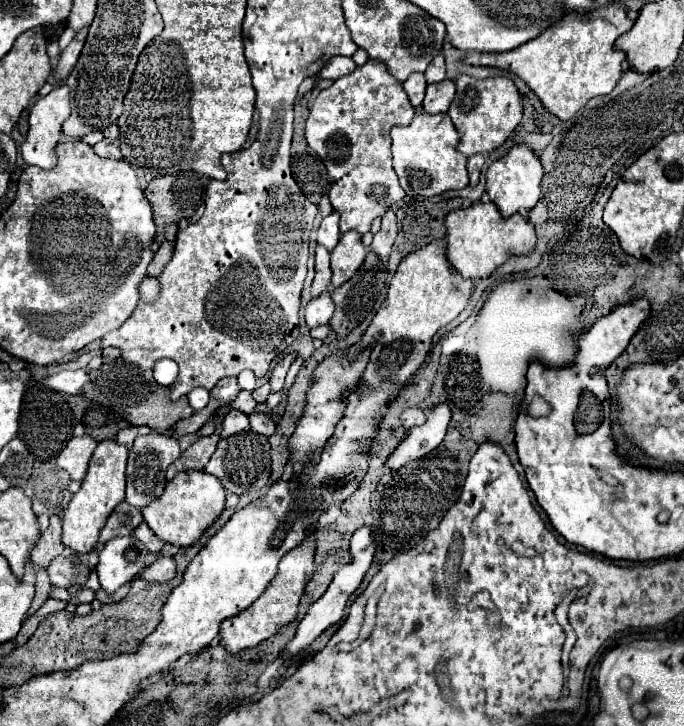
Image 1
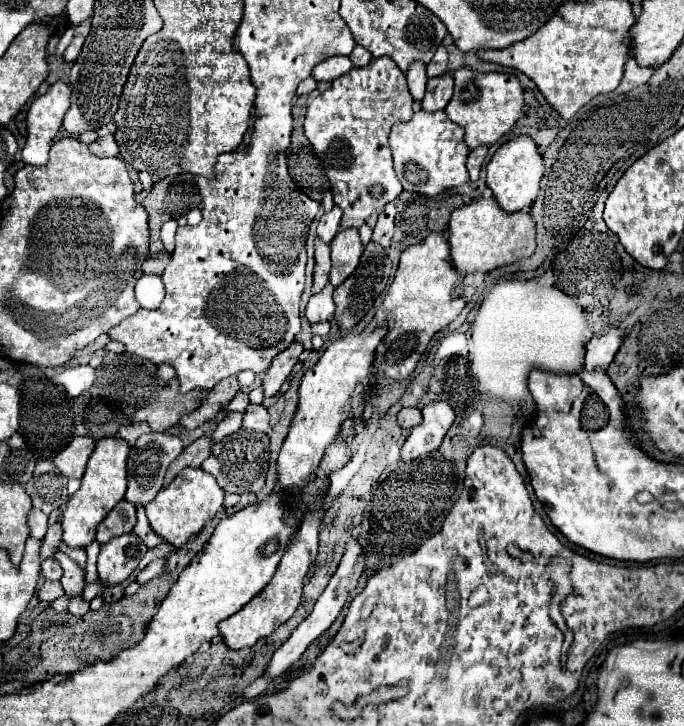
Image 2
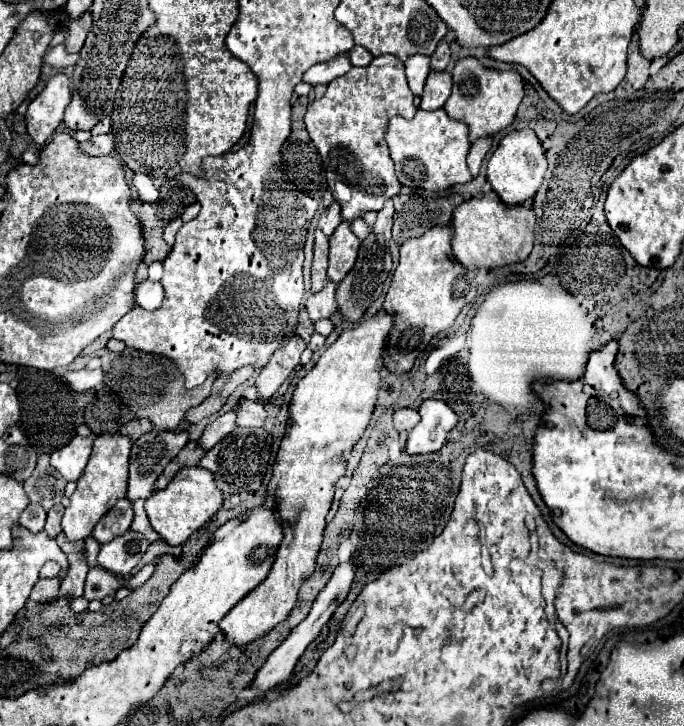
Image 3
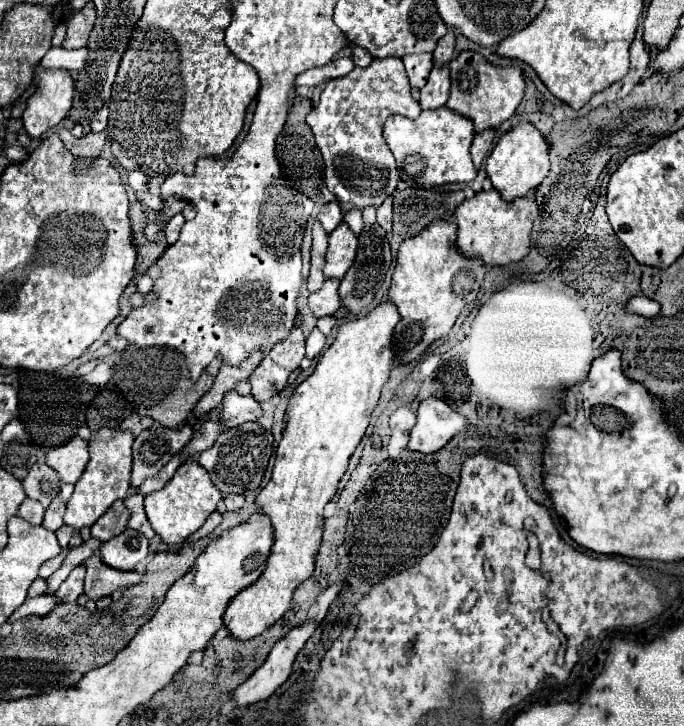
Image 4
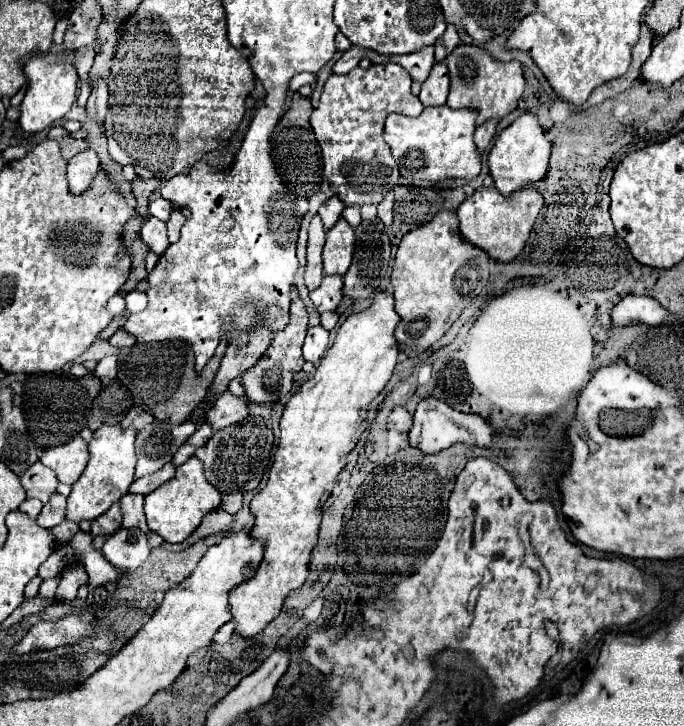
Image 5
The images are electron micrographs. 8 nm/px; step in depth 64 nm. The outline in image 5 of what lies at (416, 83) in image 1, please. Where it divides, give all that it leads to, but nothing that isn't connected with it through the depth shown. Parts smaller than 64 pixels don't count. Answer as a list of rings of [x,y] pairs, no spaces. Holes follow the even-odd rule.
[[[424,48],[424,50],[414,52],[414,54],[396,56],[394,62],[402,64],[408,70],[408,74],[412,76],[412,80],[422,84],[434,66],[434,48]]]

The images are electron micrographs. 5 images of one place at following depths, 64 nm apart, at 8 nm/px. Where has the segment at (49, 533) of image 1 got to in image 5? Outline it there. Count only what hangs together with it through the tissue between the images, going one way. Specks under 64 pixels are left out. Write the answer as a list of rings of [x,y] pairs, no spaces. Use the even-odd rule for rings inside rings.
[[[52,494],[50,502],[42,508],[40,516],[36,518],[36,524],[44,528],[54,528],[64,520],[64,512],[66,512],[66,498],[62,494]]]

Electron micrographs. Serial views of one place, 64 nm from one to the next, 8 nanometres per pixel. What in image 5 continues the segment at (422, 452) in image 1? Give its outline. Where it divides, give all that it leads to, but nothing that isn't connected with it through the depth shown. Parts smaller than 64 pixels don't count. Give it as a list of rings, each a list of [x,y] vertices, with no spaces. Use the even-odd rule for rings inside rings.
[[[424,398],[414,414],[414,426],[410,430],[410,446],[418,448],[426,454],[434,454],[440,450],[450,448],[454,442],[476,442],[478,446],[490,446],[494,438],[494,430],[478,416],[478,414],[464,414],[442,400],[436,398]]]

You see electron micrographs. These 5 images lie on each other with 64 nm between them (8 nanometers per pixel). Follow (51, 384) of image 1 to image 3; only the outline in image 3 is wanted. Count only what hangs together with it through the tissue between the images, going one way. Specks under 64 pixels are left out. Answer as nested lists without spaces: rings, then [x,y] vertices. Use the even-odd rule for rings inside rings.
[[[82,368],[82,370],[74,370],[74,372],[66,372],[64,382],[74,392],[86,392],[86,390],[92,390],[102,384],[102,370],[100,368],[96,368],[96,370]]]

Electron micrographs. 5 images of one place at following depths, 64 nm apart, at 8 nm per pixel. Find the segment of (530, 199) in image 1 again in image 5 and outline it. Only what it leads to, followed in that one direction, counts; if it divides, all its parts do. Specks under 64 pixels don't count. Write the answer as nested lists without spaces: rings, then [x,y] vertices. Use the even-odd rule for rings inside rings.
[[[530,112],[522,114],[506,130],[502,130],[500,136],[496,138],[496,144],[492,146],[492,150],[488,154],[490,176],[494,180],[494,186],[500,190],[500,194],[510,196],[516,190],[524,188],[526,184],[540,182],[548,172],[550,148],[552,148],[552,144],[546,140],[544,130],[540,128],[536,116]]]

